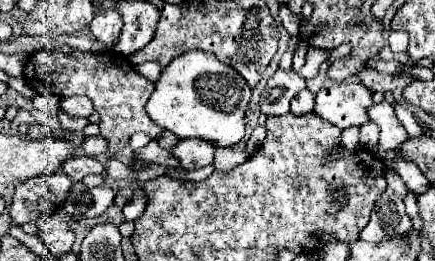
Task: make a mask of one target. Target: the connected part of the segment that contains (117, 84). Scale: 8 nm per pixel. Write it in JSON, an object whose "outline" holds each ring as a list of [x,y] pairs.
{"outline":[[[39,51],[27,59],[23,77],[27,85],[39,93],[53,93],[59,97],[71,97],[71,95],[89,97],[93,101],[95,111],[101,117],[99,129],[101,137],[105,137],[109,143],[107,153],[117,153],[123,147],[127,147],[129,137],[137,131],[147,133],[151,139],[157,139],[163,133],[163,129],[157,123],[153,123],[145,111],[145,103],[153,93],[153,83],[143,75],[139,75],[125,57],[114,51],[75,51],[72,54],[63,51],[57,53]]]}

